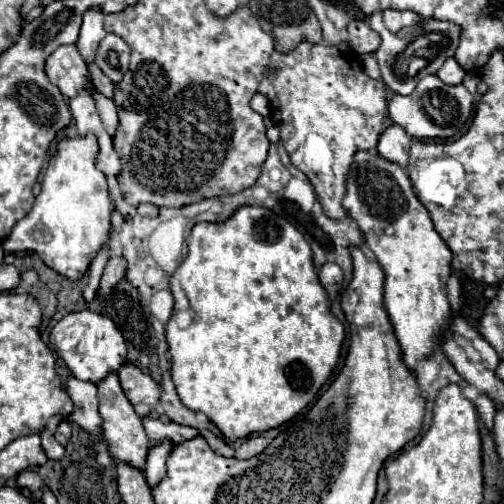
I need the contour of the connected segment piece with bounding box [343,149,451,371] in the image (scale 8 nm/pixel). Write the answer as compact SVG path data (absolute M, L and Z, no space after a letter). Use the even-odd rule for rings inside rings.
M375 149L355 153L347 177L347 193L343 199L343 209L359 225L367 247L375 253L375 259L381 263L385 271L385 309L393 323L395 335L401 343L403 361L409 369L415 371L417 361L433 353L433 345L443 337L443 329L451 319L451 307L445 289L451 273L451 251L445 245L445 241L439 237L439 233L433 229L431 217L427 209L421 205L421 201L417 199L405 169L381 157Z

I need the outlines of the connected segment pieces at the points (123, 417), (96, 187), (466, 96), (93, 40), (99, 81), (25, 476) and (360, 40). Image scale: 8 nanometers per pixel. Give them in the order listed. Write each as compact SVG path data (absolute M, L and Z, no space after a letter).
M109 373L109 377L105 377L105 381L101 381L101 385L97 385L97 393L99 393L99 413L103 417L103 437L107 441L109 453L123 461L129 463L137 469L145 469L145 457L147 457L147 449L149 449L149 439L147 433L143 429L143 421L141 417L135 413L133 405L129 403L129 399L125 397L117 373Z
M91 133L59 141L57 151L47 165L41 195L35 199L31 213L21 219L13 227L11 235L1 243L7 253L33 251L47 267L71 281L79 279L87 271L89 263L109 237L113 211L107 179L97 169L97 153L99 143Z
M427 75L407 97L395 95L389 101L389 117L401 125L413 139L449 139L469 119L475 97L465 85L447 85L437 75Z
M87 11L83 17L83 25L81 25L81 33L77 39L77 49L83 57L83 61L87 65L95 63L95 55L97 55L97 45L101 43L101 37L105 37L105 29L103 29L103 13L101 11Z
M91 65L89 69L91 69L91 73L93 73L93 85L97 87L97 91L99 91L101 95L113 99L113 95L115 95L115 85L101 73L101 69L99 69L97 65Z
M23 471L17 477L19 487L27 487L31 493L37 493L43 487L43 479L37 475L37 471Z
M355 19L347 25L349 31L349 45L355 53L359 55L367 55L367 53L375 53L381 45L381 37L361 19Z

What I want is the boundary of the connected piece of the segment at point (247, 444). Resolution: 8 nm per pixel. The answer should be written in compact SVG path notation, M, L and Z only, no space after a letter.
M251 435L247 437L237 449L235 449L235 457L237 459L249 459L249 457L255 457L257 453L265 451L269 447L269 441L261 435Z

